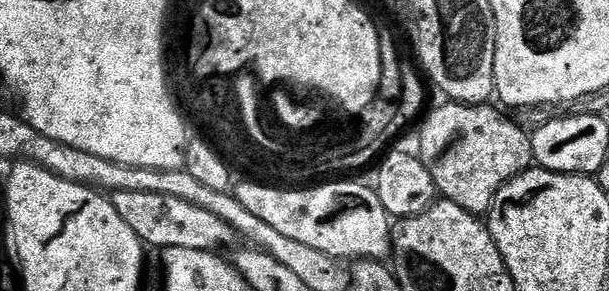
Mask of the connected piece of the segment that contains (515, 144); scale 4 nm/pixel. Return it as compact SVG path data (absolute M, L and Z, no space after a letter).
M442 102L424 120L418 136L417 155L432 176L437 191L464 210L489 213L490 203L498 191L534 164L531 133L501 116L490 104Z

